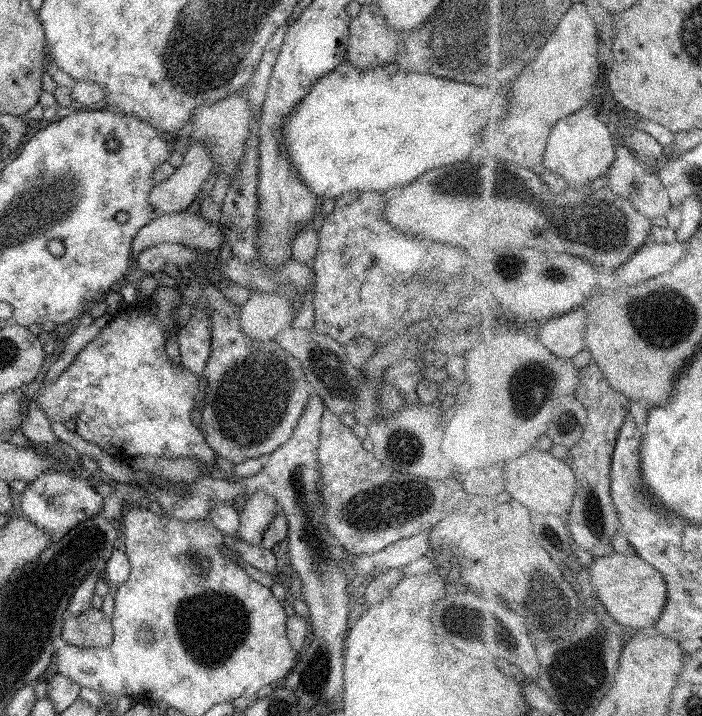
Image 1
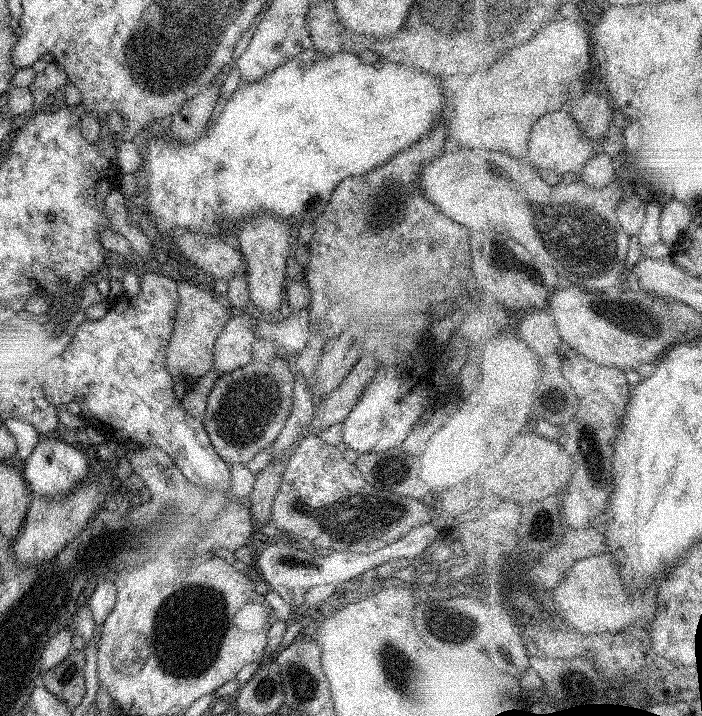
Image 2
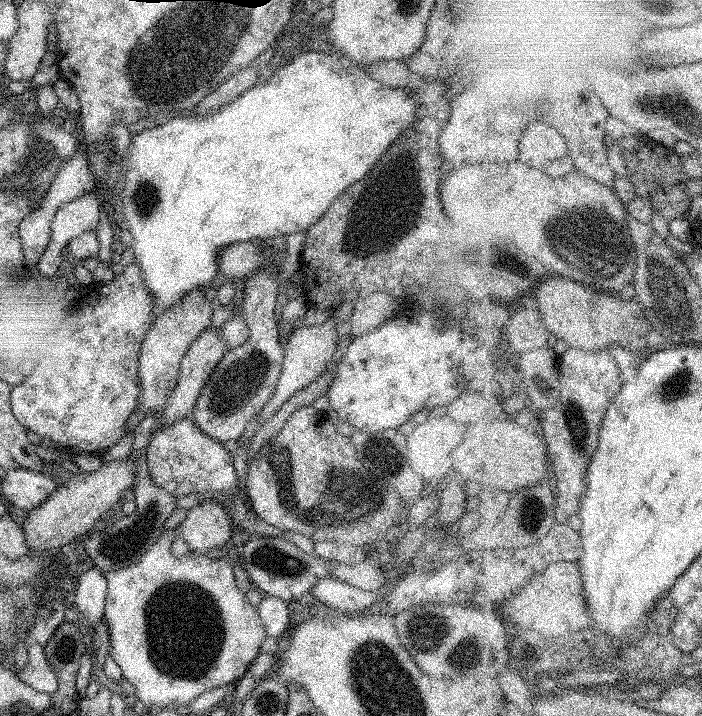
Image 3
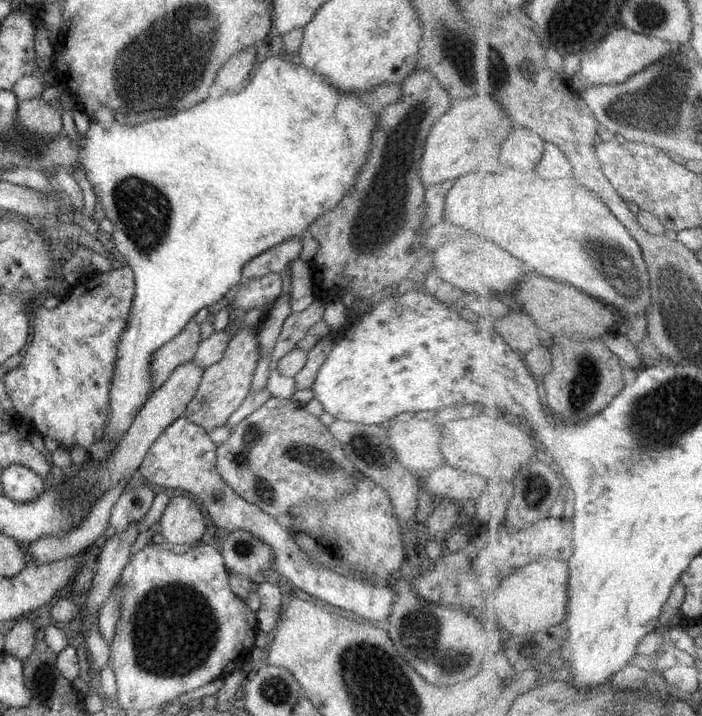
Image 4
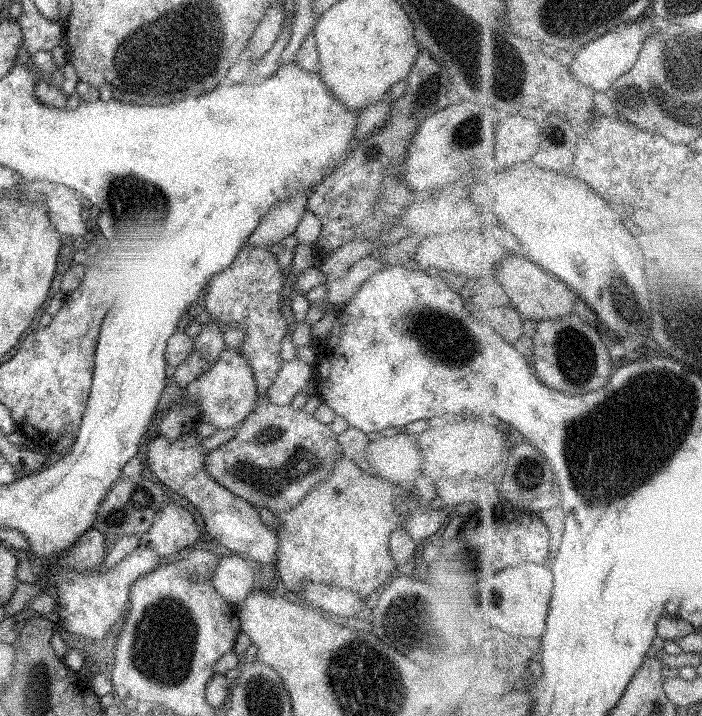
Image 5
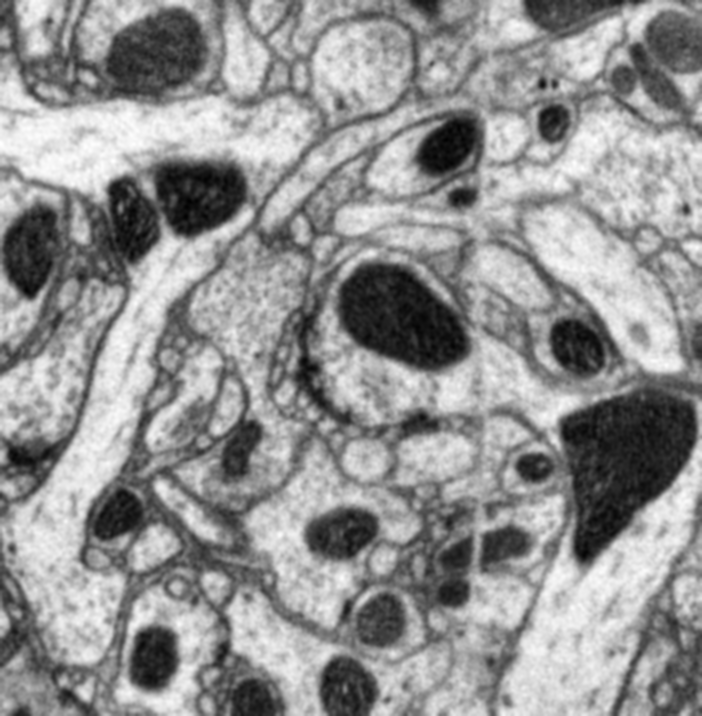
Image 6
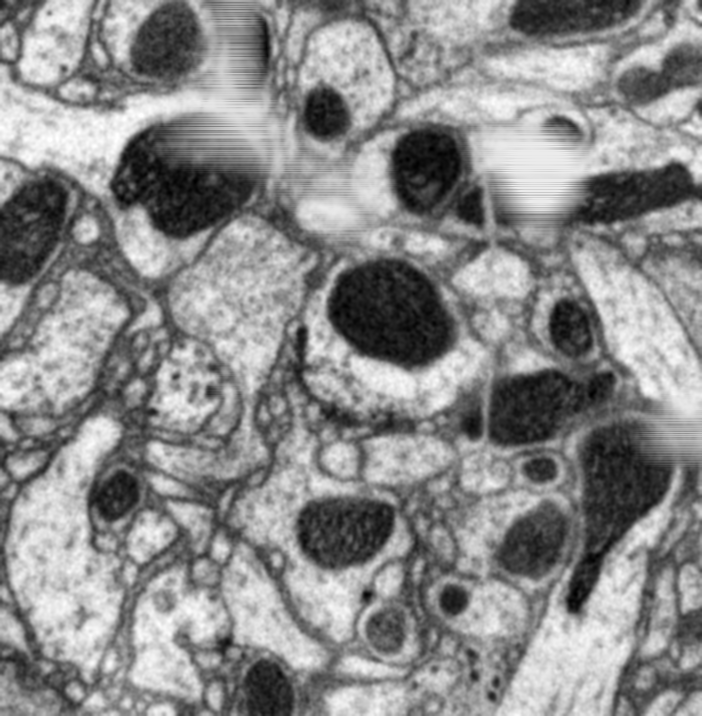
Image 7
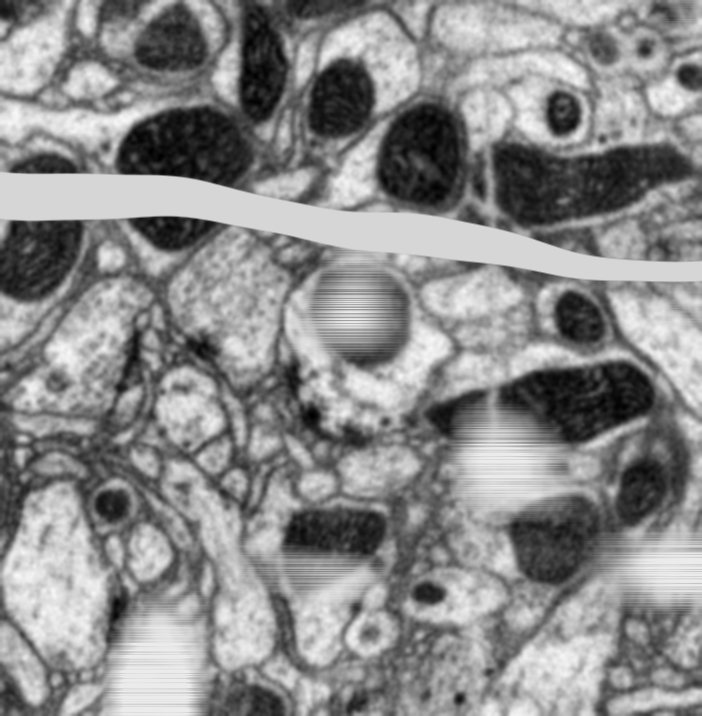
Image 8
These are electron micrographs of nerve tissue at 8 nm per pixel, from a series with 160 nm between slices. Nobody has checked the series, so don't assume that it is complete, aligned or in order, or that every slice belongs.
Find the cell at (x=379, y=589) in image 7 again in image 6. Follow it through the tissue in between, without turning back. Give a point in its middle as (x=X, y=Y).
(x=383, y=560)

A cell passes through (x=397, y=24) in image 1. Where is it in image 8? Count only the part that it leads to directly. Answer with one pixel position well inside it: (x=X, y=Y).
(x=363, y=67)

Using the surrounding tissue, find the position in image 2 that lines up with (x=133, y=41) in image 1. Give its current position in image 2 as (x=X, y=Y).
(x=117, y=24)

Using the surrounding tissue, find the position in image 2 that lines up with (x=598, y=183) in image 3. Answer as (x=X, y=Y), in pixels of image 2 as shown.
(x=595, y=184)

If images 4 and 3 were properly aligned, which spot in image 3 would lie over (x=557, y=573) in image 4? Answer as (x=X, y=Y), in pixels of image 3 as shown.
(x=553, y=577)

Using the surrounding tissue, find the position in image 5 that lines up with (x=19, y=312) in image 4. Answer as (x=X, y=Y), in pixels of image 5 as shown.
(x=13, y=318)

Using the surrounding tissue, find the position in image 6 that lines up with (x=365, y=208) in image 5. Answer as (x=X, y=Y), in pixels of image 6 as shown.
(x=357, y=207)

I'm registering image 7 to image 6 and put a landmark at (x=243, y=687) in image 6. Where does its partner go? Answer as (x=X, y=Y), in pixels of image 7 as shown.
(x=257, y=676)

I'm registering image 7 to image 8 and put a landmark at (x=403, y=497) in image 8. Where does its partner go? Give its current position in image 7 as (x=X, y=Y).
(x=408, y=489)

